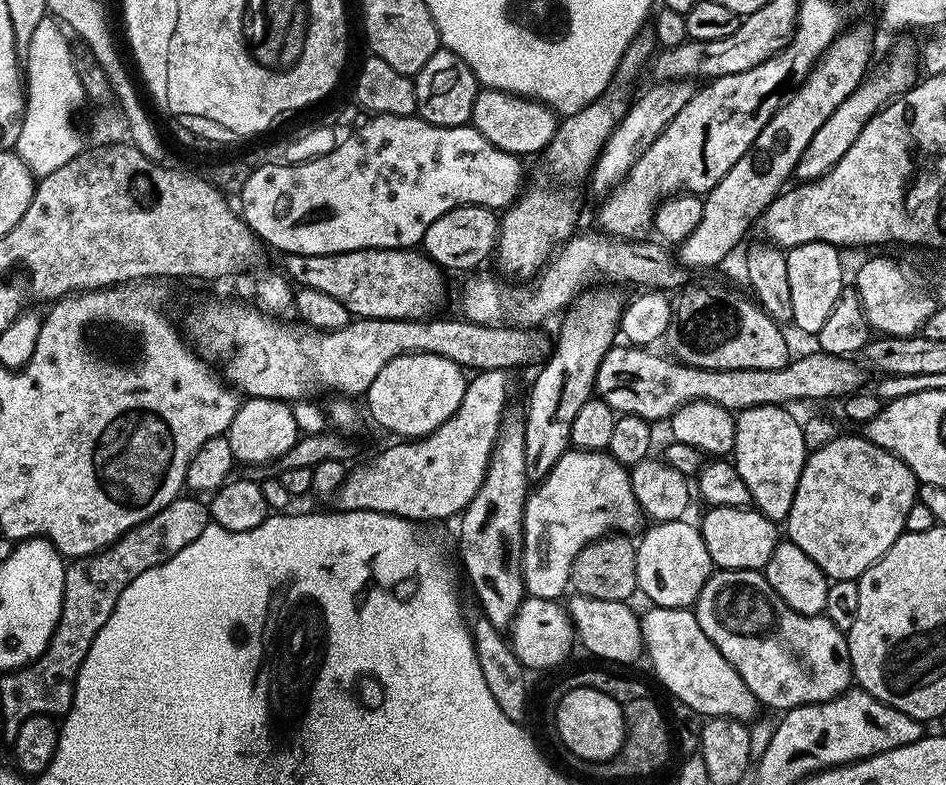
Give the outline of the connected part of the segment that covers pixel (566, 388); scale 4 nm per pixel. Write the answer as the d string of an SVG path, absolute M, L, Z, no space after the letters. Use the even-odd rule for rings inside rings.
M585 290L568 305L560 324L560 341L557 344L555 341L528 392L528 412L523 413L523 418L529 477L543 478L558 458L569 451L572 442L570 426L574 426L578 410L582 410L587 400L593 399L598 366L609 348L617 343L625 301L620 300L616 293L619 291L596 291L600 290Z

